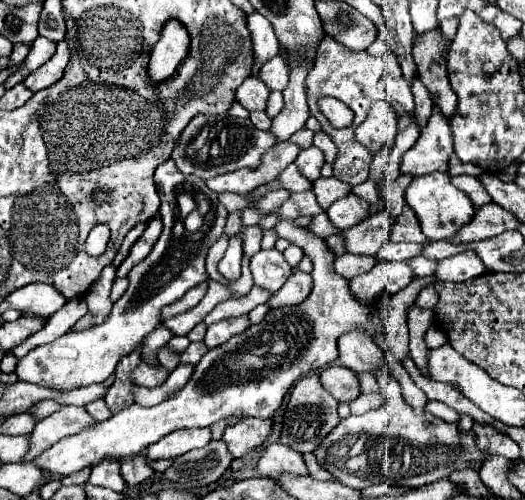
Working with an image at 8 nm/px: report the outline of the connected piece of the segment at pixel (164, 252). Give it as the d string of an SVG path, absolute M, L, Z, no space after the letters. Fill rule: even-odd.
M166 160L156 168L154 184L162 200L160 218L164 222L164 230L152 252L130 270L130 286L114 304L112 314L100 326L92 326L82 332L68 332L50 344L30 350L18 362L16 374L20 380L46 388L82 388L104 382L114 372L120 358L130 354L140 344L140 340L144 340L160 324L160 310L164 306L176 302L190 288L208 280L206 254L208 248L224 232L228 216L226 208L218 202L216 192L212 192L200 178L178 172L172 160ZM180 194L192 196L194 202L202 208L202 226L196 232L188 232L184 226L184 218L180 216L178 206Z

